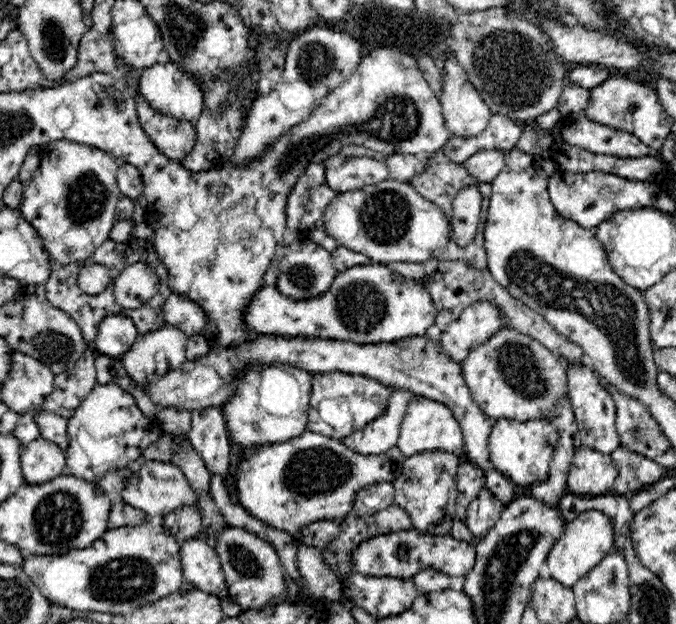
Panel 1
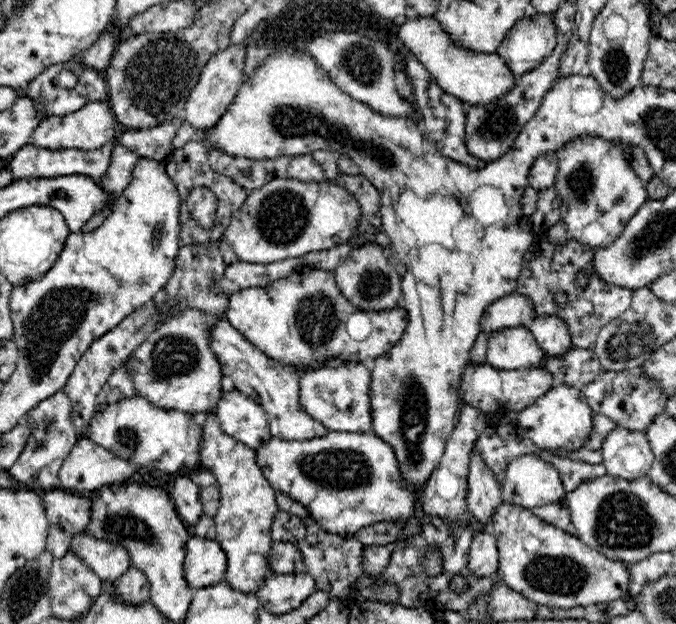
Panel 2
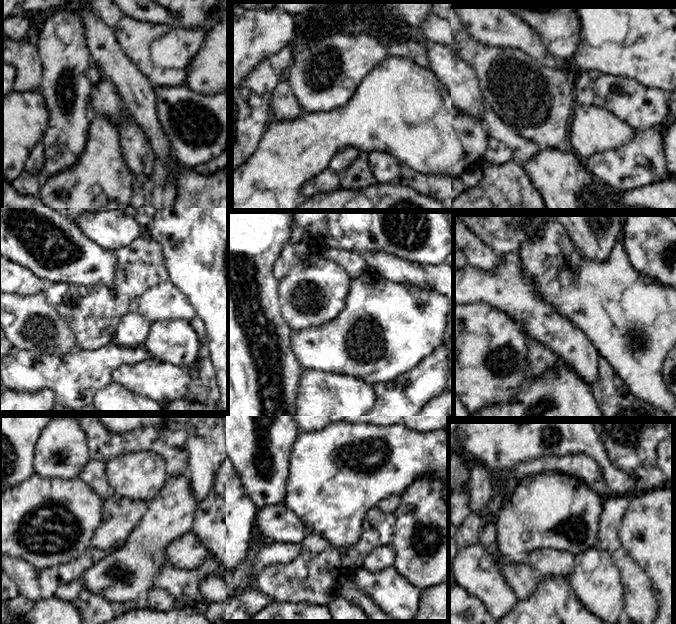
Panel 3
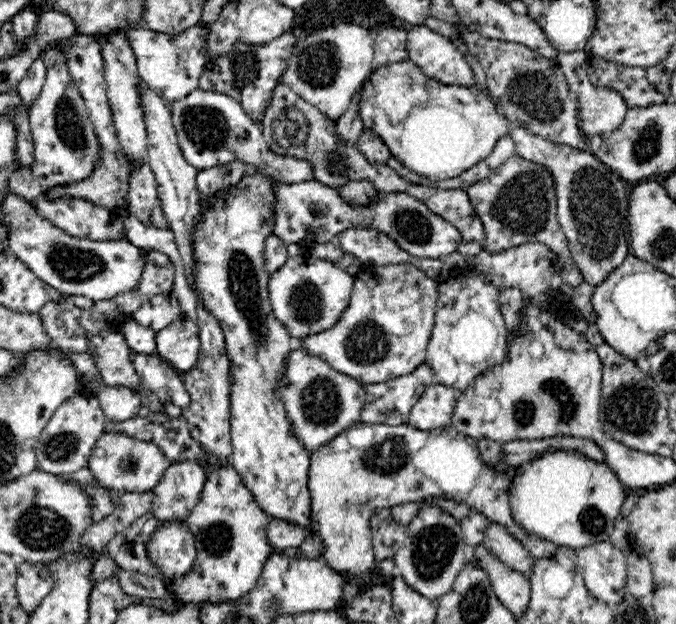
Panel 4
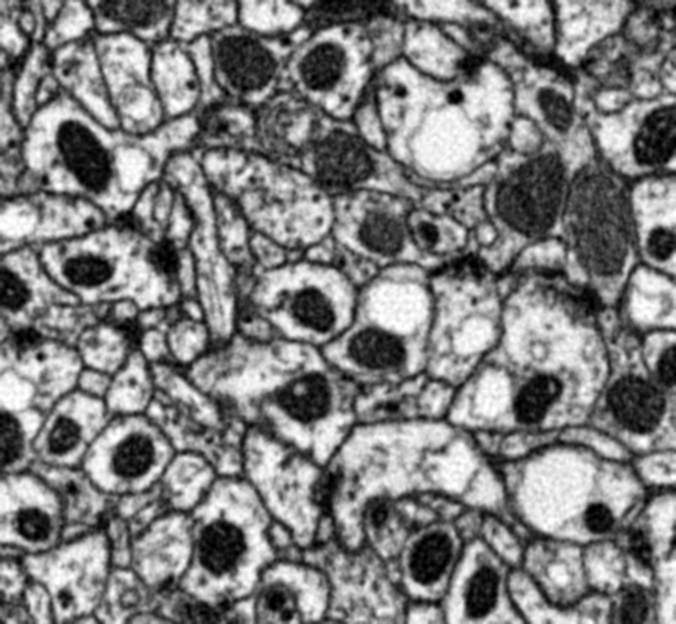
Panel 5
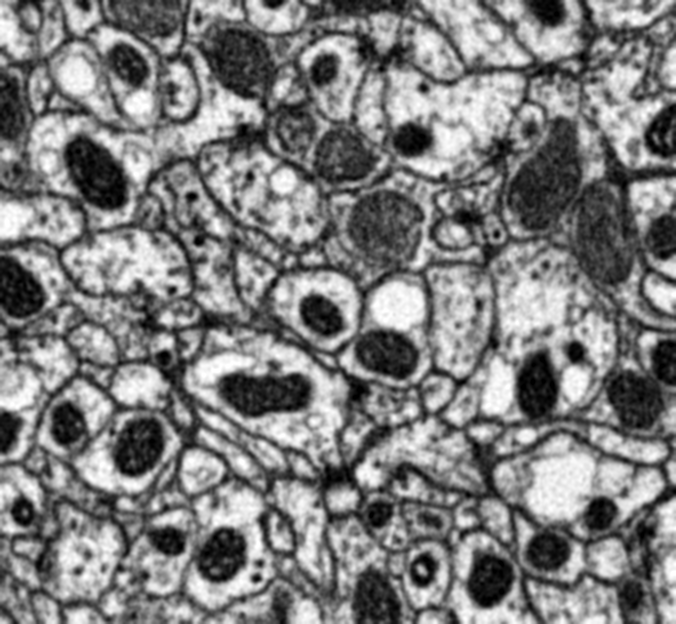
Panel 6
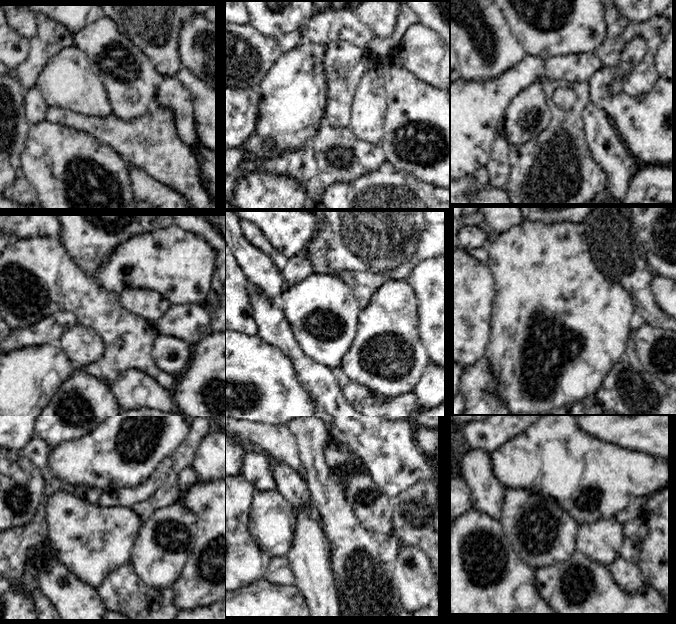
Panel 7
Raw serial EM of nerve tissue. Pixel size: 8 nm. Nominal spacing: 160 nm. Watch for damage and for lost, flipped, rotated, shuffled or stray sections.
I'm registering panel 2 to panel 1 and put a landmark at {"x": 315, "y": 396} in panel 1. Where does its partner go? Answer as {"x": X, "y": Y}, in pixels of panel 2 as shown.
{"x": 360, "y": 396}

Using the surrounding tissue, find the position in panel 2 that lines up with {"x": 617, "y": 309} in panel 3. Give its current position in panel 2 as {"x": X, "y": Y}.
{"x": 63, "y": 301}

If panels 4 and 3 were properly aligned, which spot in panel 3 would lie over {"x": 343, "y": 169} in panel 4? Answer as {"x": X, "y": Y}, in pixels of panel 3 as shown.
{"x": 351, "y": 173}

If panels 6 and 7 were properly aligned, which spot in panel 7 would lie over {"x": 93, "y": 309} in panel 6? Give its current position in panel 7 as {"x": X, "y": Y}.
{"x": 92, "y": 316}

